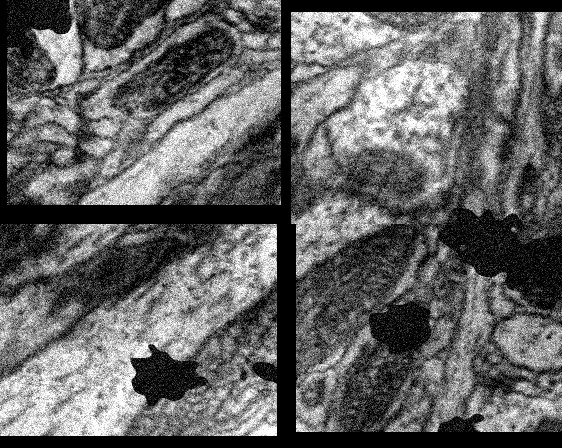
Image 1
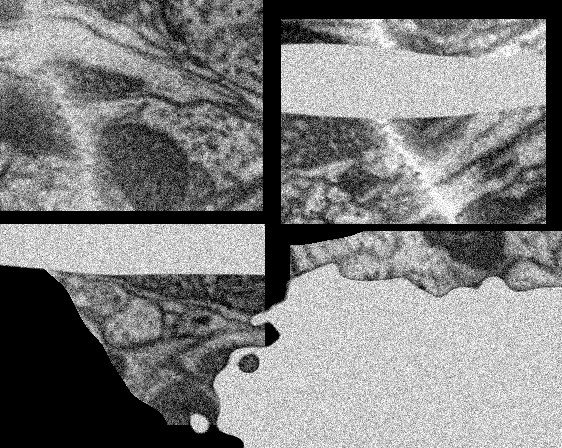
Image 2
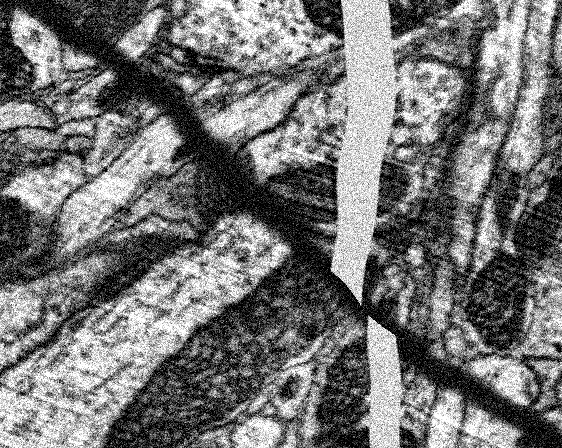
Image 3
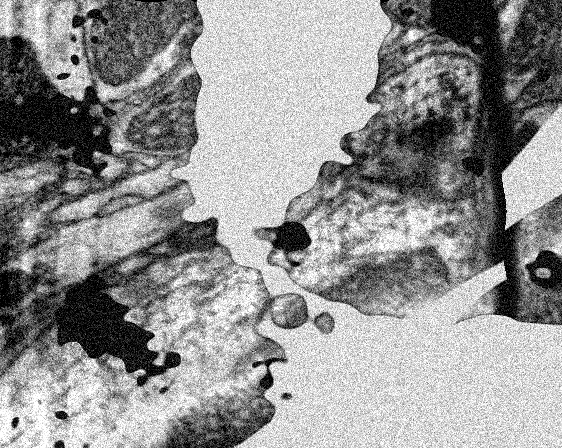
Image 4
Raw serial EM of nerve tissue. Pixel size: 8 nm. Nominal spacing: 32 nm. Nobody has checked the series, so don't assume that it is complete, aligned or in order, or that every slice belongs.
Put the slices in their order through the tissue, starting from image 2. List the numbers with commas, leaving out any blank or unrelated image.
2, 3, 1, 4

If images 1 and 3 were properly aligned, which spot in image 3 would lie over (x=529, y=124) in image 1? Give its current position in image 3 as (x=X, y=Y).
(x=525, y=120)

